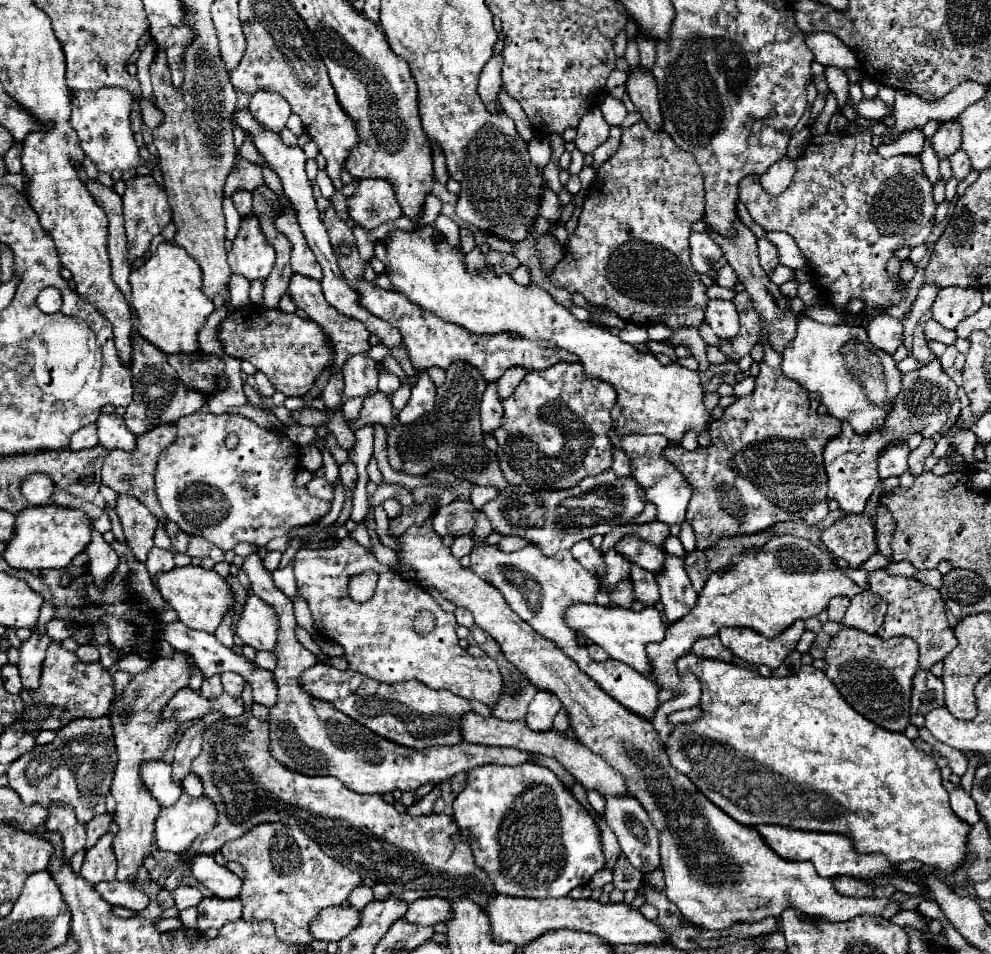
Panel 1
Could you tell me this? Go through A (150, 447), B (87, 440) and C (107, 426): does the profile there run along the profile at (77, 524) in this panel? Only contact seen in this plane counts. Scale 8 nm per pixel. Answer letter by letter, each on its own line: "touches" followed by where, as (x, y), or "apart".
A: apart
B: apart
C: apart

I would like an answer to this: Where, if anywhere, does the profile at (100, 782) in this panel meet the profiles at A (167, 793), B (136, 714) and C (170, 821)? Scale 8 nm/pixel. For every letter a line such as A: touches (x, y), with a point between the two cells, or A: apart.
A: apart
B: touches (115, 751)
C: apart

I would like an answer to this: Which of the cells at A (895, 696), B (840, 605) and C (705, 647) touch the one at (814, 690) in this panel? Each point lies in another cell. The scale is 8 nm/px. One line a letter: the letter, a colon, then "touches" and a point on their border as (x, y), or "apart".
A: touches (855, 709)
B: apart
C: touches (711, 657)

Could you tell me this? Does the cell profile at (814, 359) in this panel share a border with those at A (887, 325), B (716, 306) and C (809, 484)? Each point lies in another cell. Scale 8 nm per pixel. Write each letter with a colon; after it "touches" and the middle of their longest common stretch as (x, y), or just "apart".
A: touches (873, 343)
B: apart
C: touches (790, 377)

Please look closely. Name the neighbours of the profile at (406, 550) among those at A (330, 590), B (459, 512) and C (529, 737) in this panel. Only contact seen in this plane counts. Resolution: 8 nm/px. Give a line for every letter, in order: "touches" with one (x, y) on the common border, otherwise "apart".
A: touches (420, 585)
B: touches (433, 527)
C: touches (607, 763)

